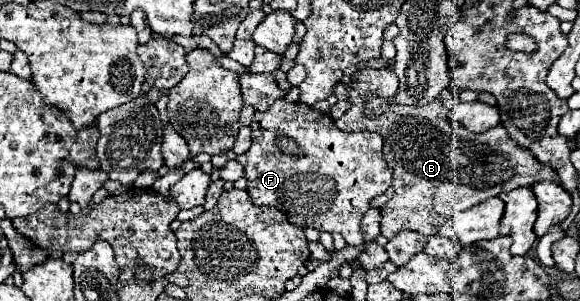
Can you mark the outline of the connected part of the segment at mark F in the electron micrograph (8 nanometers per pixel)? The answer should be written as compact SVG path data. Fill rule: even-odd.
M277 99L267 111L255 111L251 121L251 137L253 137L251 149L243 155L237 155L237 161L245 169L245 177L249 181L247 193L255 205L275 207L281 213L285 213L285 217L289 217L291 223L299 227L313 227L317 231L341 233L347 245L355 245L355 247L363 245L359 223L365 211L369 209L369 201L381 195L381 191L387 191L391 187L391 169L387 167L381 155L383 141L379 133L369 133L369 131L345 133L345 131L339 131L339 127L327 113L321 113L303 103L289 103L289 101ZM277 131L295 139L299 147L305 151L305 157L279 155L279 149L275 145Z

